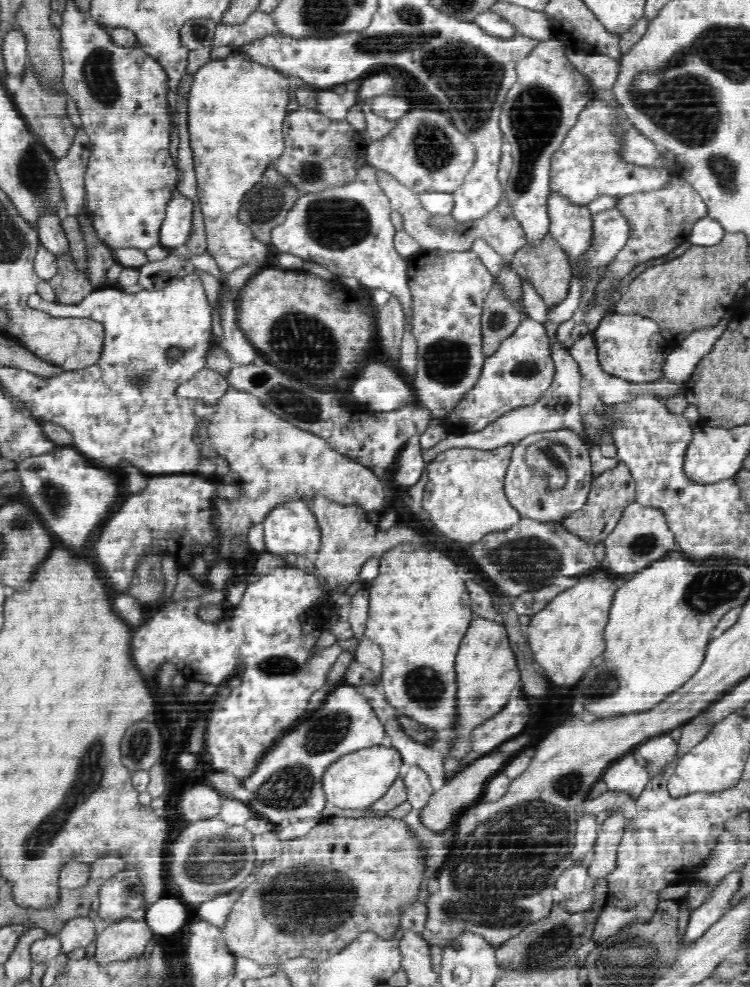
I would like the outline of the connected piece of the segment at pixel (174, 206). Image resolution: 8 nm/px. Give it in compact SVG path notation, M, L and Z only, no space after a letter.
M176 188L160 226L160 245L173 249L186 244L190 236L193 212L193 202Z

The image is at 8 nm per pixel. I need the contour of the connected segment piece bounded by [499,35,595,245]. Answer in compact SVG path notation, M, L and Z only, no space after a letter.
M555 35L550 40L540 41L530 54L516 62L517 79L506 94L499 118L504 141L511 147L510 153L513 156L513 168L508 176L504 197L508 199L514 217L524 229L525 244L528 245L539 245L549 234L550 218L547 200L552 193L549 186L552 157L560 148L562 141L566 139L569 130L575 125L579 114L595 98L595 90L591 82L576 70L568 60L565 50L566 47Z

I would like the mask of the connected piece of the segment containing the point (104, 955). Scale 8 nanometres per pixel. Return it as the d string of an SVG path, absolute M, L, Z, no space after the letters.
M124 918L96 937L96 962L110 963L142 955L154 933L145 919Z

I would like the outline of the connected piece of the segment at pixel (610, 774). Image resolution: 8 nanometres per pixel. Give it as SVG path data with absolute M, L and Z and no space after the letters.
M626 753L618 762L606 768L602 780L612 792L629 794L635 801L642 794L650 778L648 771L634 760L634 756Z

